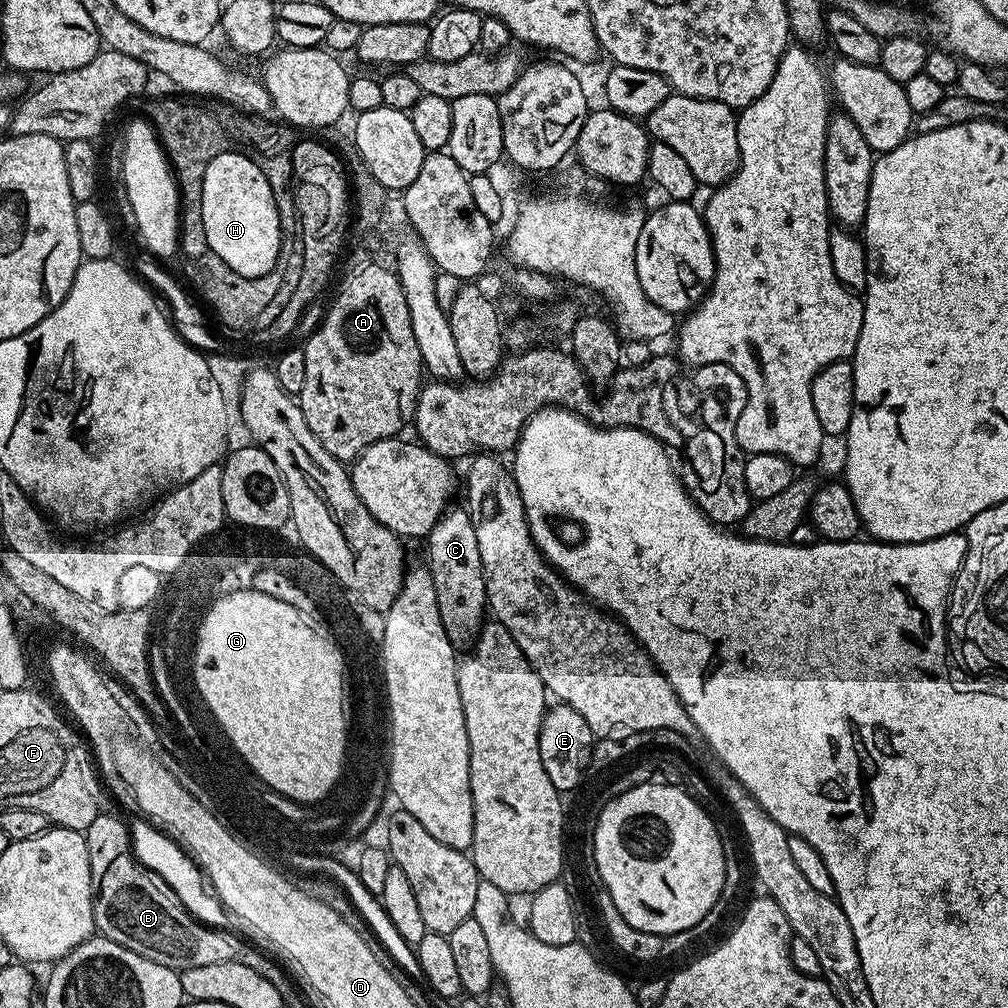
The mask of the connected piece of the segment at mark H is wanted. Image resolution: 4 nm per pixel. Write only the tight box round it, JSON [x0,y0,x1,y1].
[200,151,281,278]

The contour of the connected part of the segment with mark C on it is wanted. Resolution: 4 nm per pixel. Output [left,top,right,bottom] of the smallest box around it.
[426,507,486,645]

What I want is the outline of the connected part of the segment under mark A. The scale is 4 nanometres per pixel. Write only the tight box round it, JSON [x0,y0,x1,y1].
[298,262,422,462]

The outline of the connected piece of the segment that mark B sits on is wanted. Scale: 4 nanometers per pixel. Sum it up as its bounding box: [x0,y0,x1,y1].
[84,814,242,970]

